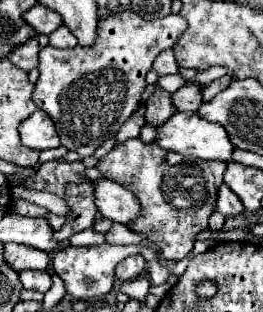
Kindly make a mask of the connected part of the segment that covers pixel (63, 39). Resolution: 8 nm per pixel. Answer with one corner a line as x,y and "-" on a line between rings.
61,25
59,29
55,29
49,35
49,45
59,47
59,49
73,49
77,45
77,39
75,39
75,35
65,25

